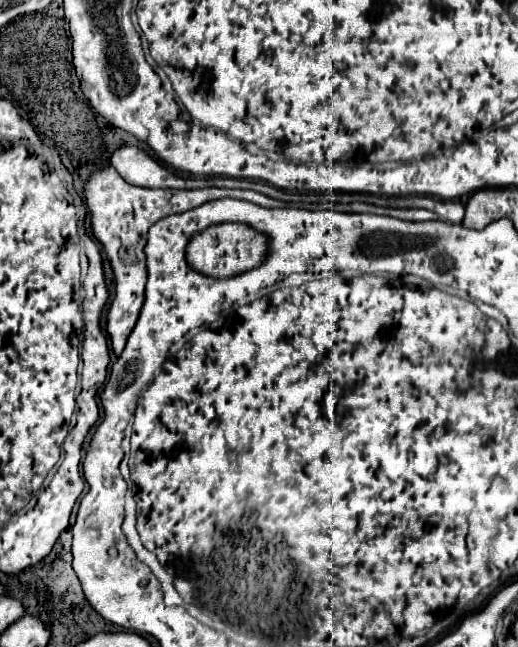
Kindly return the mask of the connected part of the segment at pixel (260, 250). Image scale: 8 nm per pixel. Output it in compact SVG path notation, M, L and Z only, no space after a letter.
M219 223L193 235L193 239L185 249L185 259L187 265L191 265L201 275L215 277L215 279L229 279L259 267L267 257L267 251L269 251L267 235L255 231L245 223Z

